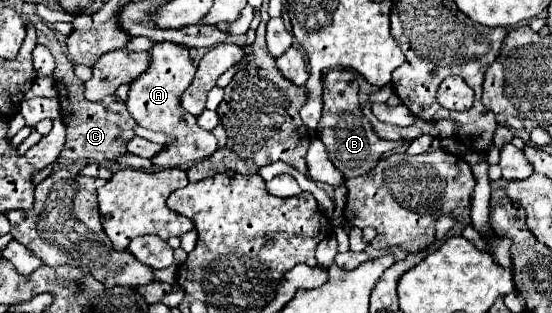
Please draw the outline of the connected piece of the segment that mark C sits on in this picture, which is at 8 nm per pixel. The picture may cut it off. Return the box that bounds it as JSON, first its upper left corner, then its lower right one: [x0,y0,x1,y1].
[36,22,136,160]

